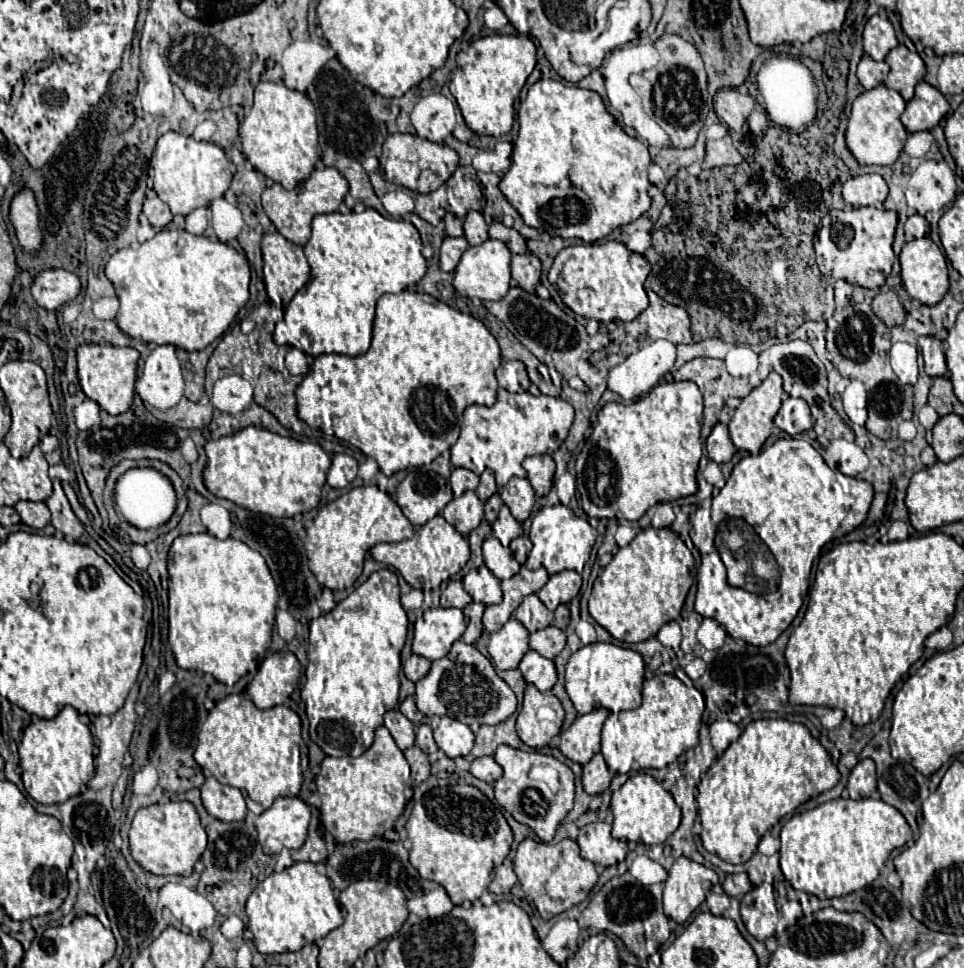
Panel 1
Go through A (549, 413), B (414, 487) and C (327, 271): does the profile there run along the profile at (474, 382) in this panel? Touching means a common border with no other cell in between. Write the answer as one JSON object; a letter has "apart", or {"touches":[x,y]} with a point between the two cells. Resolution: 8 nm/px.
{"A":{"touches":[466,408]},"B":{"touches":[417,467]},"C":{"touches":[371,333]}}

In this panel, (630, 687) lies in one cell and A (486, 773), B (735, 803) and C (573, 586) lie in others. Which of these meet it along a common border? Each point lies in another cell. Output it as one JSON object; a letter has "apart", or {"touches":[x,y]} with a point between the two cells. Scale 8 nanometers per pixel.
{"A":"apart","B":"apart","C":"apart"}

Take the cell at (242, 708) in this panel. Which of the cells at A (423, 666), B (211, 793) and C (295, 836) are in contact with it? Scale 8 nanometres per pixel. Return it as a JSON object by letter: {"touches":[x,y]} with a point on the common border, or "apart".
{"A":"apart","B":{"touches":[231,786]},"C":{"touches":[274,800]}}

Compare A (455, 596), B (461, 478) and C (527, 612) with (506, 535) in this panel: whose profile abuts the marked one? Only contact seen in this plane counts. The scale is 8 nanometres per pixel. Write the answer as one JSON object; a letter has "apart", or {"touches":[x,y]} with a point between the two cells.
{"A":"apart","B":"apart","C":"apart"}

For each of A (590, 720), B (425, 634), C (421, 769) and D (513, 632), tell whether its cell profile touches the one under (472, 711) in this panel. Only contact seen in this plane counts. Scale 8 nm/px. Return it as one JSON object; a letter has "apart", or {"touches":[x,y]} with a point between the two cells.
{"A":"apart","B":{"touches":[447,653]},"C":"apart","D":{"touches":[491,662]}}

